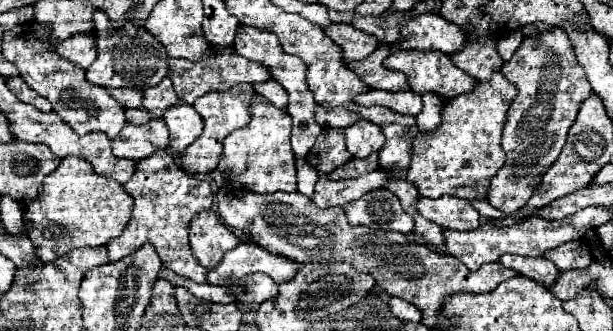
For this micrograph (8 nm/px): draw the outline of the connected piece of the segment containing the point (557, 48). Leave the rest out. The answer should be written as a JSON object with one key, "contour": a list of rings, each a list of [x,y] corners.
{"contour":[[[550,28],[538,36],[524,38],[516,54],[504,62],[502,74],[516,84],[518,94],[508,108],[502,132],[506,162],[490,182],[486,200],[494,208],[512,214],[526,206],[542,174],[558,158],[580,104],[592,94],[592,88],[574,56],[574,46],[562,28]]]}

